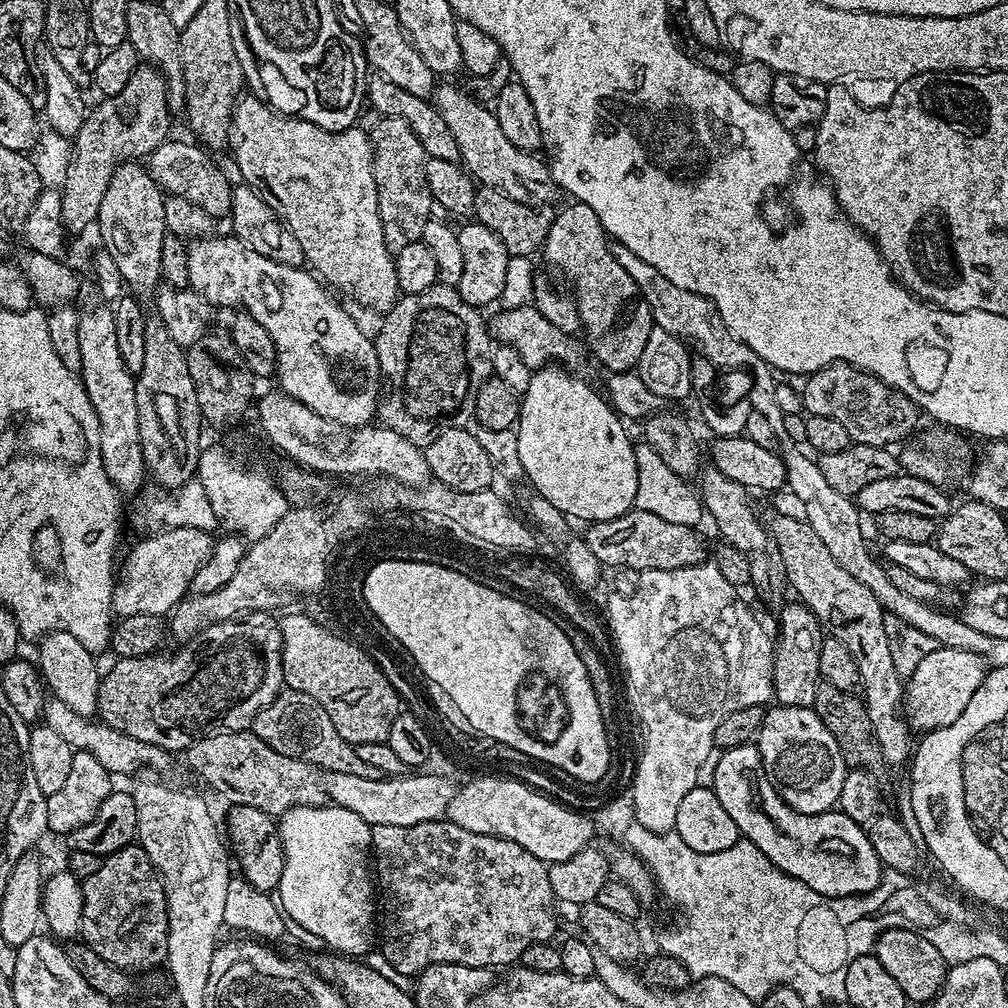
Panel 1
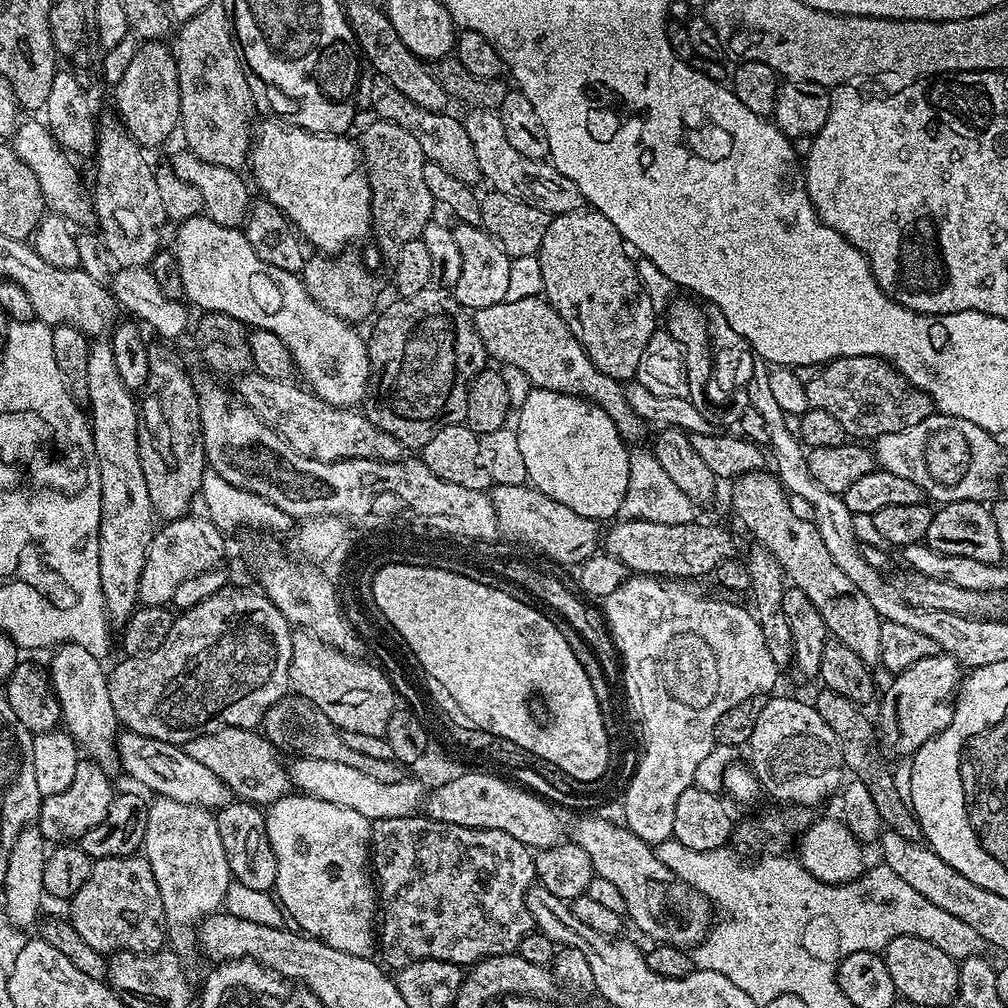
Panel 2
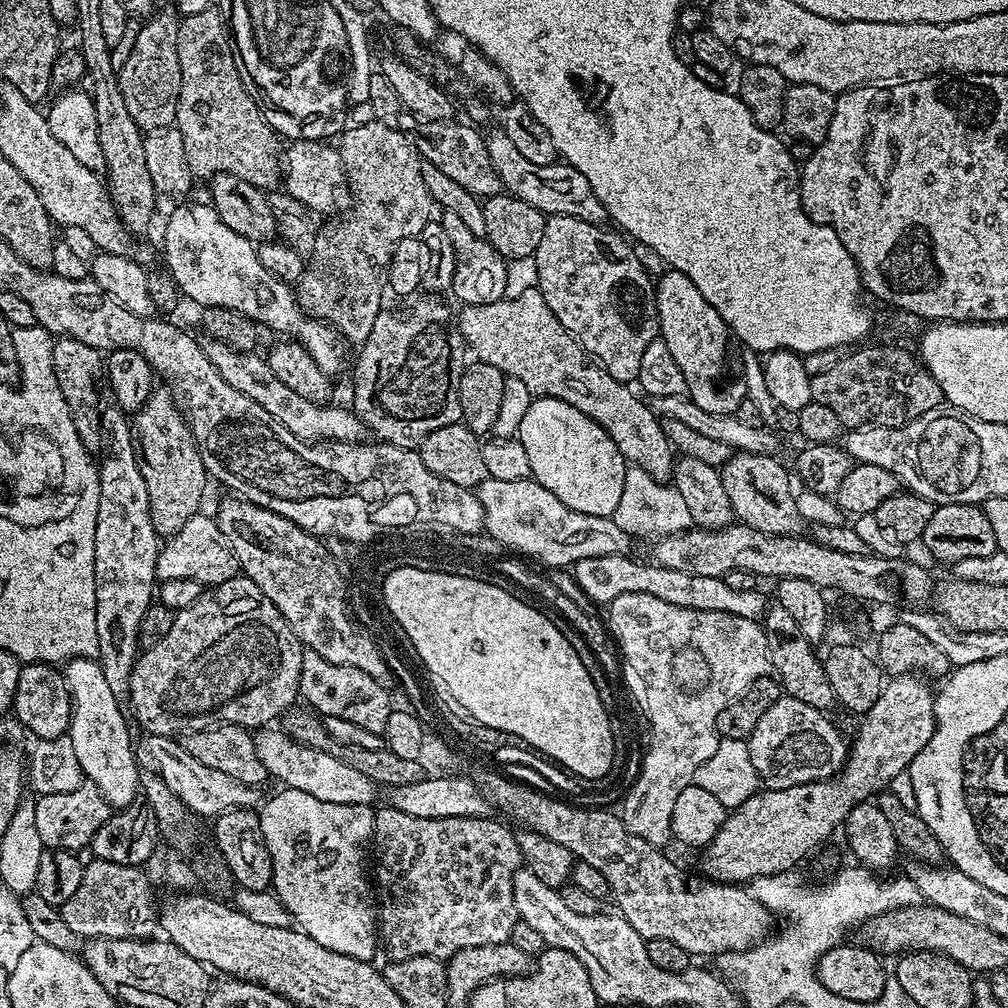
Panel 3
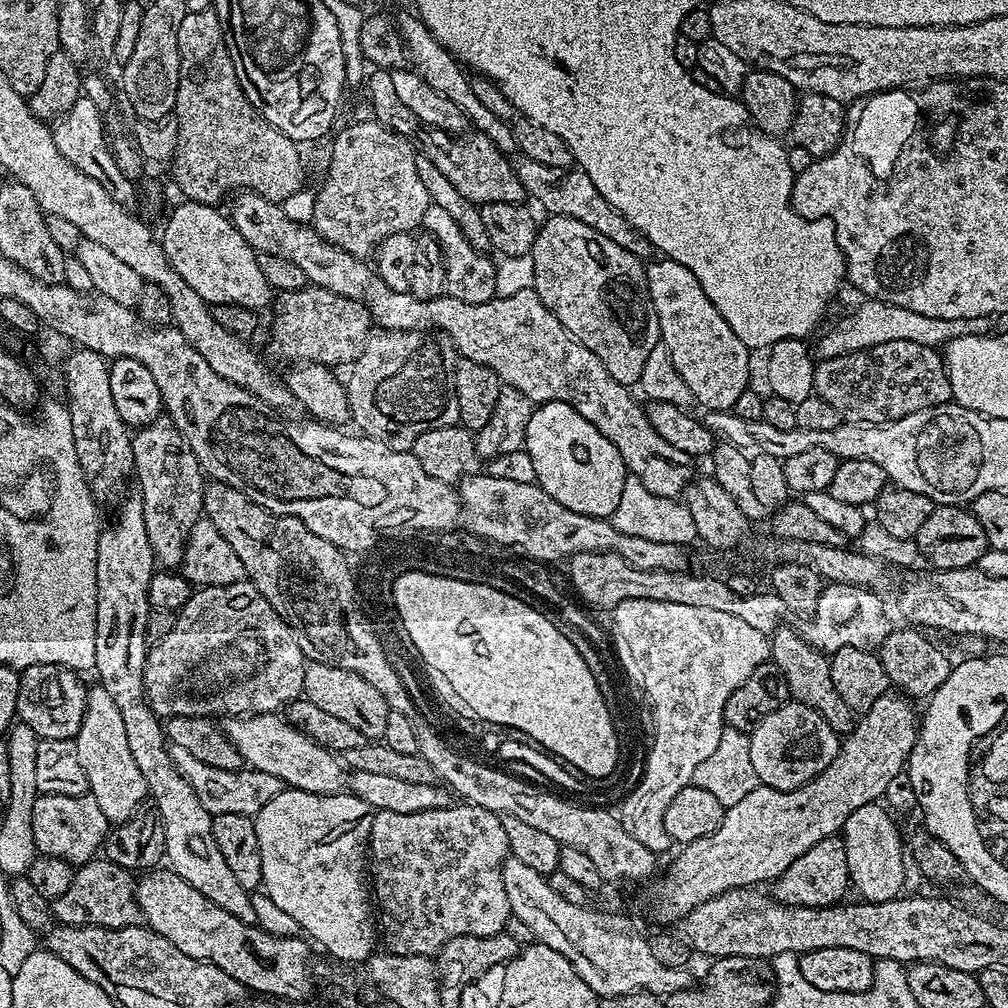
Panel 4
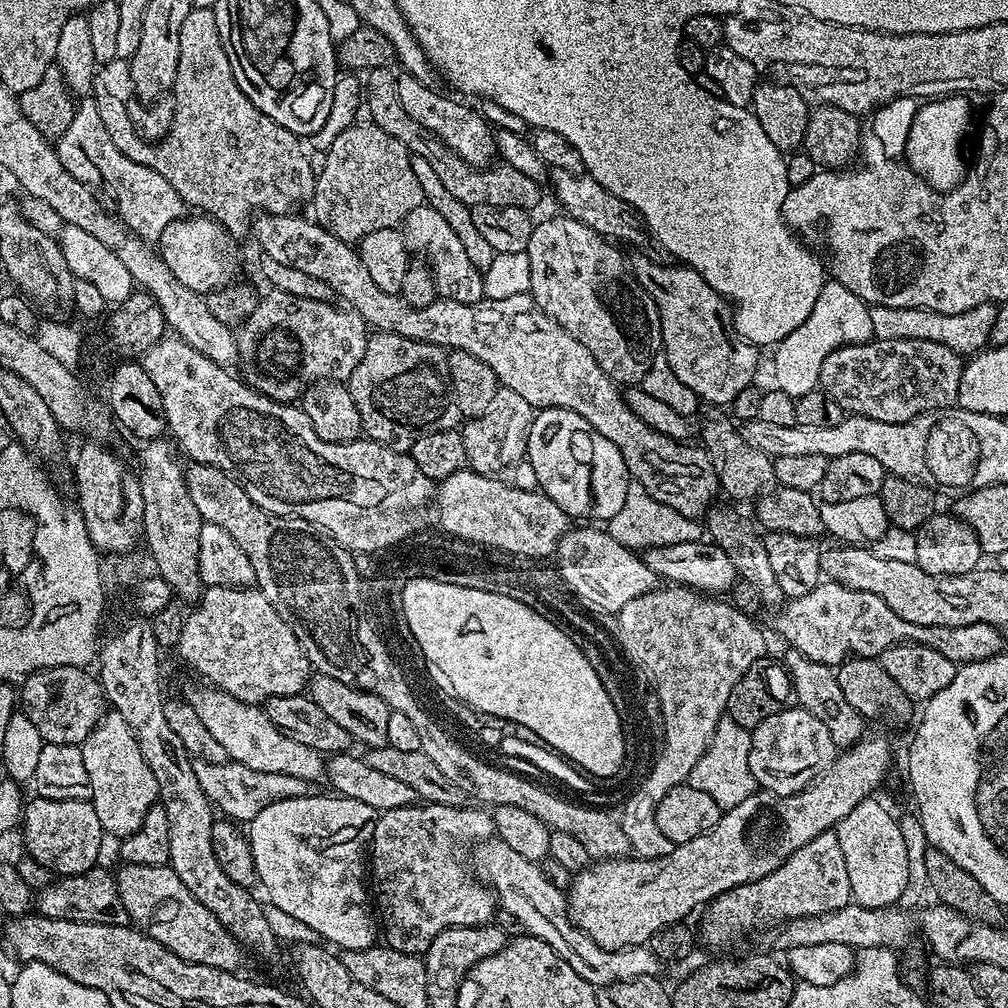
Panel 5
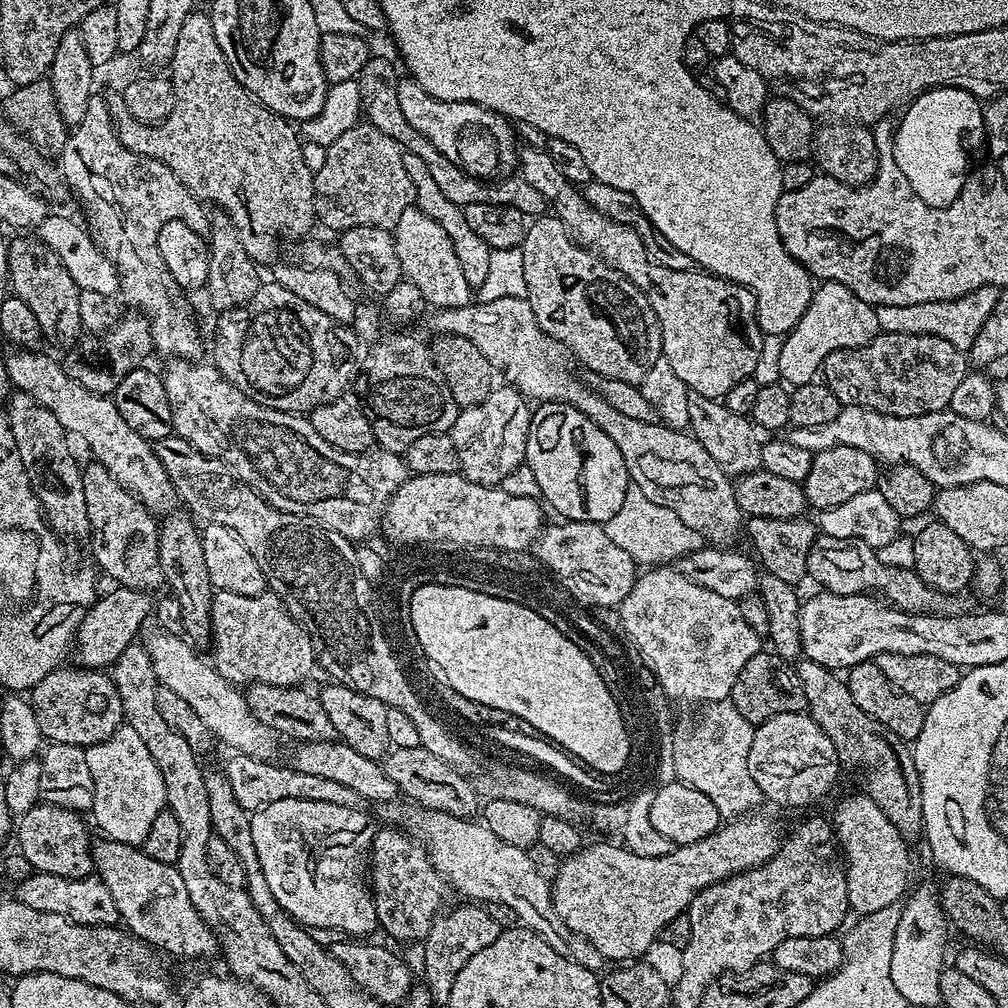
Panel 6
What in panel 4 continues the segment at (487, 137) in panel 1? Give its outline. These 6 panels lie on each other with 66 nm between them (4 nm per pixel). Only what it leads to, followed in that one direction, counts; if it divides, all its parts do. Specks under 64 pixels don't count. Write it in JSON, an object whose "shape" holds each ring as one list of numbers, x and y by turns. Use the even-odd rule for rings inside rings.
{"shape":[[517,155,514,167,525,193,531,199,533,196,545,208,545,213,553,216,569,216,578,222,586,222,586,226,590,226,590,230,598,230,598,234,606,234,606,238,610,238,610,242,618,242,618,246,622,246,622,250,630,250,630,254,635,256,648,258,653,255,654,249,650,241,642,233,636,231,622,213,614,210,614,206,610,206,610,202,606,202,606,198,602,198,602,194,598,194,598,186,594,186,594,182,590,182,590,178,579,166,570,168,542,166,530,158]]}

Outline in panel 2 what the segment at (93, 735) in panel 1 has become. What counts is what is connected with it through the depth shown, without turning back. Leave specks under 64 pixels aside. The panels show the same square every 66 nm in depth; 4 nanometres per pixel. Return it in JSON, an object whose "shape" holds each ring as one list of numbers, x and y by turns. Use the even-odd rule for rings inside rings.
{"shape":[[124,730,116,737,116,754,119,767,121,769,124,767,125,774,130,779,137,780,142,787,149,788,157,797,165,796,176,802,196,804,198,807,209,810,219,810,233,799,232,791,228,789,226,782,222,782,222,778,218,778,218,774,213,774,206,766,201,766,194,758,190,758,190,754,186,754,181,745,158,742,158,738,150,738,137,732]]}

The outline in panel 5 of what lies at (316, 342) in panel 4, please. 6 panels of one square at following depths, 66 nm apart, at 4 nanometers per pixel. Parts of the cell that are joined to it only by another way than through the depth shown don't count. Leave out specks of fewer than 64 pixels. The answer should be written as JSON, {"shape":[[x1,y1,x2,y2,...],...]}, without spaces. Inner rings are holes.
{"shape":[[275,290,269,293,269,296,261,295,257,299,254,314,235,329,238,372,244,383,272,400,292,404,299,401,312,384,322,380,347,381,354,366,362,362,362,354,366,354,370,339,370,329,361,316,343,307,335,308,335,303,326,300,294,298,294,294]]}

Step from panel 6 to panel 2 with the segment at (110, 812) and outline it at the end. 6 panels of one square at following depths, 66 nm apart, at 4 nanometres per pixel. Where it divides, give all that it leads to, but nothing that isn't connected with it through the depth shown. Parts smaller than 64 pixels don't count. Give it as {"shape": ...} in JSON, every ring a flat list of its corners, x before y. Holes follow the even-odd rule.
{"shape":[[77,644,59,645,51,656,50,679,60,703,63,727,75,738,77,745,101,768,115,769,118,764,116,754,118,721,114,714,114,706,110,706,108,672,100,665,103,664,101,657,89,654]]}

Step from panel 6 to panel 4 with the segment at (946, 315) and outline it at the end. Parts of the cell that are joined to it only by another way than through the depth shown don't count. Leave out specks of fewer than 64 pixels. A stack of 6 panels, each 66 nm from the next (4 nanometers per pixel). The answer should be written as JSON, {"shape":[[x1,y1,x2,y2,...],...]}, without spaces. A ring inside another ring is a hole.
{"shape":[[866,298,862,302,850,324,828,331,821,336,816,346,813,345,812,356,815,361,845,356,846,353,860,352,862,349,894,341,916,342,937,349,956,337,987,335,992,328,991,319,986,316,970,319,936,319,881,300]]}

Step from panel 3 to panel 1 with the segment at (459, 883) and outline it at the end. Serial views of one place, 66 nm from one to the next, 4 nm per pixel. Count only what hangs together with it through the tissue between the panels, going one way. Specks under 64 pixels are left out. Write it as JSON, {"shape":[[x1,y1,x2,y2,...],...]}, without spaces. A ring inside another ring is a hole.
{"shape":[[441,818,430,822,418,822,418,826,375,826,372,828,370,852,374,857,374,876,378,881,378,896,382,901,382,920,384,916,384,960,393,968,391,971,397,977,415,978,422,970,435,964,461,964,471,968,496,970,499,969,499,964,515,965,522,952,531,944,546,943,553,939,552,935,556,932,556,916,552,913,554,897,550,890,548,865,543,860,534,858,530,850,522,850,518,842,510,842,497,836,474,834,470,830,462,830,462,826,452,823,447,818]]}

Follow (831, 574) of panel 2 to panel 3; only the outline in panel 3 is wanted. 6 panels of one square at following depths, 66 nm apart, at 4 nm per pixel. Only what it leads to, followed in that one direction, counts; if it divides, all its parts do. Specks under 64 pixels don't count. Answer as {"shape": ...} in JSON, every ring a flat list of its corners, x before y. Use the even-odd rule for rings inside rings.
{"shape":[[742,451,729,455,728,461,720,469,722,486,726,486,732,515,739,523,763,534,795,536,801,531,802,521,796,509,793,477,790,472,788,477,787,470,774,457,763,452]]}

